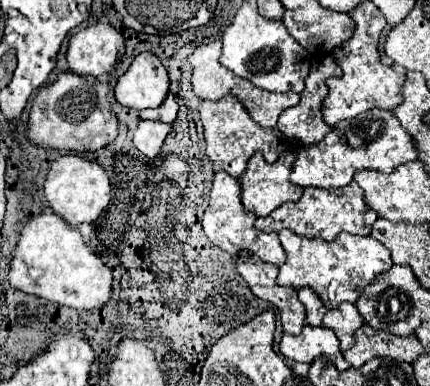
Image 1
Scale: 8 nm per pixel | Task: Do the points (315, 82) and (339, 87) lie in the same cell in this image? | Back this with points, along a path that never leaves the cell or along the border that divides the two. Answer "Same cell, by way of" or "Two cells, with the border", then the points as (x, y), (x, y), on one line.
Two cells, with the border (332, 53), (335, 58), (338, 58), (339, 66), (343, 69), (343, 75), (340, 78), (328, 79), (328, 94), (321, 110), (323, 122), (332, 127)

